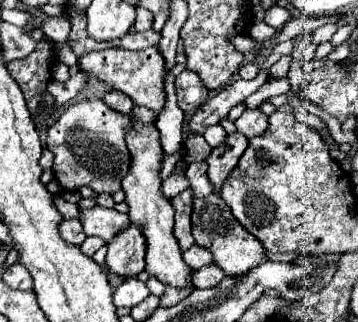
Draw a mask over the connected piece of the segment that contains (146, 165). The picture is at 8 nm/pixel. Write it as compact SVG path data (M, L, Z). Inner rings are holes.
M131 114L131 130L125 136L129 154L131 154L131 164L129 172L123 178L123 192L125 192L125 202L129 204L129 218L131 222L139 224L145 240L147 240L147 270L159 278L165 286L173 288L189 288L191 282L191 268L183 262L179 244L175 242L173 236L173 206L171 202L163 196L161 192L161 160L163 160L163 150L159 142L159 130L155 124L139 124L135 116Z

